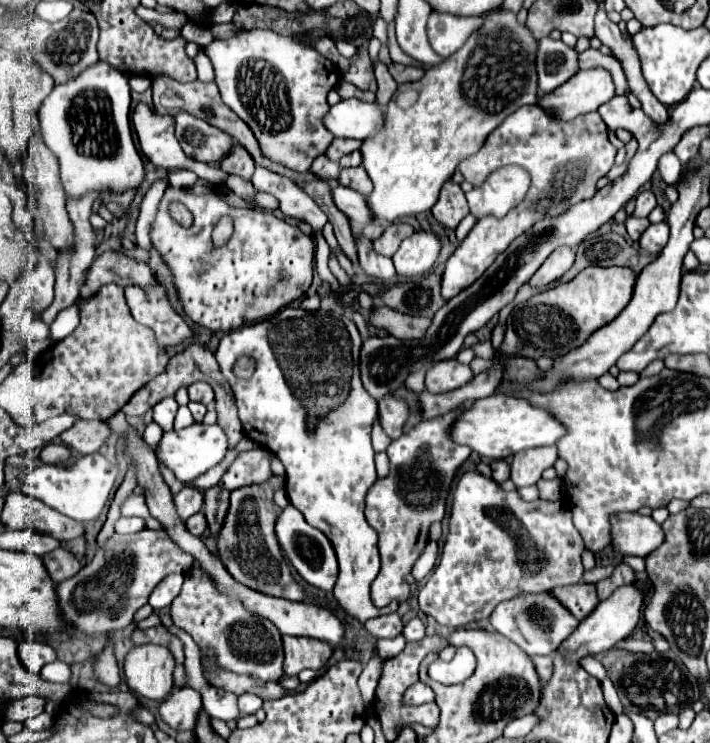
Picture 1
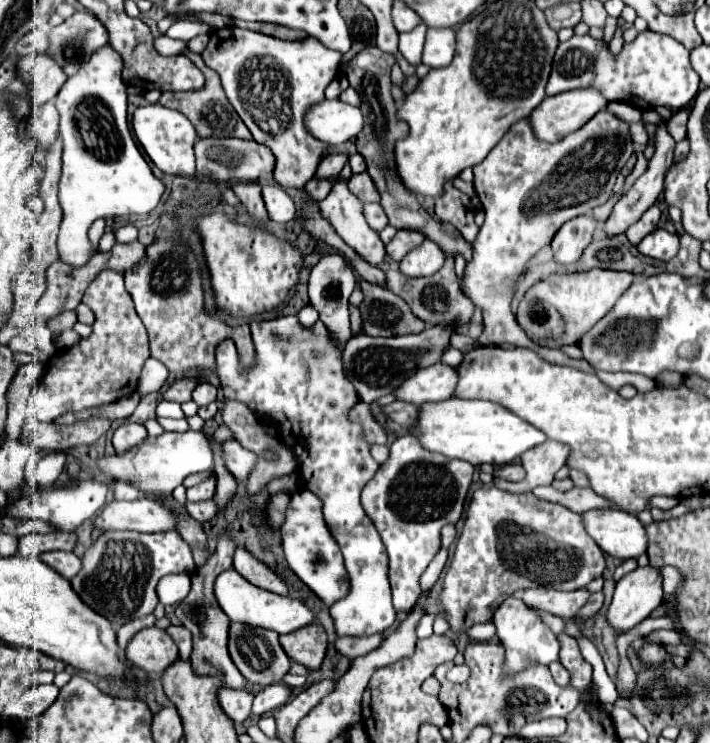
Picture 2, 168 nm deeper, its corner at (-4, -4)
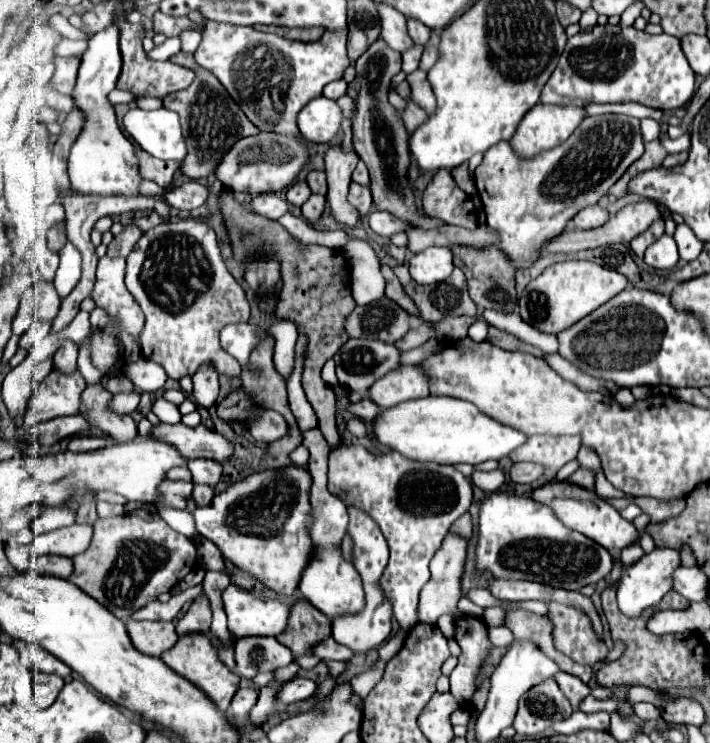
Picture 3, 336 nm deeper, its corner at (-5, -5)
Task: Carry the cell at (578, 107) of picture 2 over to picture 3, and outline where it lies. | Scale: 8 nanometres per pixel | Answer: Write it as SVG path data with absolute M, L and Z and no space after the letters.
M536 104L532 112L524 116L516 136L512 136L510 144L514 146L516 154L534 156L542 150L556 148L558 144L566 142L568 136L578 128L578 124L586 118L586 108L568 104Z

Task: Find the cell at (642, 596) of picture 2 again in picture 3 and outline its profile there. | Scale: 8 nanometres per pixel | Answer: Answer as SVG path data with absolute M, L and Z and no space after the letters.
M654 548L650 554L642 556L630 568L624 568L622 578L618 582L618 606L620 612L628 618L638 618L646 608L656 606L664 594L672 588L672 572L680 566L680 554L668 548Z

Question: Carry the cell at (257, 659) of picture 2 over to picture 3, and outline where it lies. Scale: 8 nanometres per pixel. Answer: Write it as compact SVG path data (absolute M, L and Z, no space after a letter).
M270 636L238 638L234 654L236 654L234 672L244 678L254 678L256 674L284 668L294 660L292 652Z

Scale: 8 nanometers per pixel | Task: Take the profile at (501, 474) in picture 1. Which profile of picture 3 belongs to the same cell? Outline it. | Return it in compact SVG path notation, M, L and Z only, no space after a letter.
M518 462L510 470L510 478L514 484L532 484L542 476L542 470L538 464L528 464L528 462Z

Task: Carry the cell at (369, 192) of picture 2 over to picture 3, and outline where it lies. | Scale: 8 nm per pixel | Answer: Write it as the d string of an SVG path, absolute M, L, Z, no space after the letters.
M356 182L350 184L350 196L348 200L354 204L354 208L358 208L358 212L362 216L366 216L372 210L372 194L368 186L360 186Z

